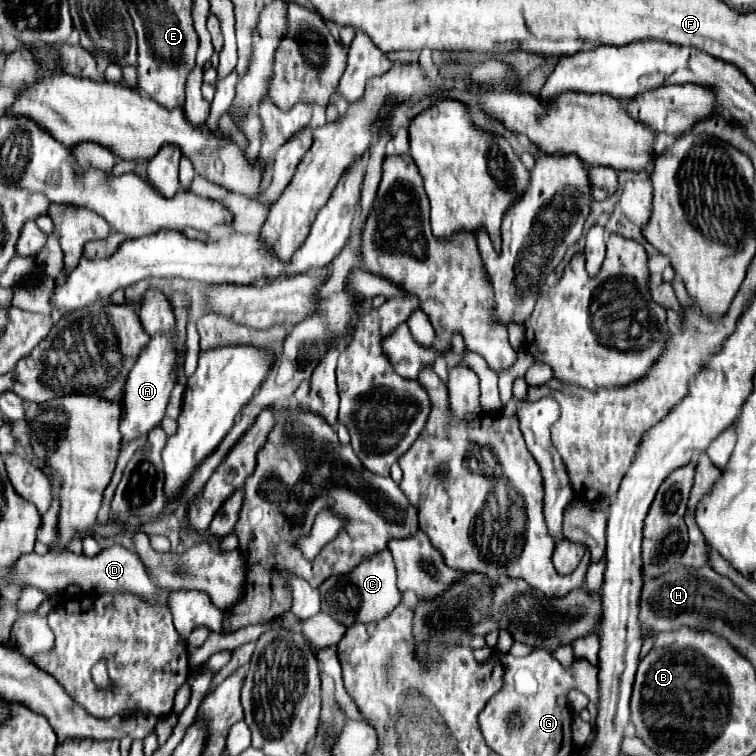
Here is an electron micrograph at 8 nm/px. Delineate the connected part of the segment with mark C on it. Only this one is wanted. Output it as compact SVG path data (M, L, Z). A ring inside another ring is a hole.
M380 551L360 561L350 573L328 577L320 585L320 599L328 601L332 609L340 611L340 623L344 623L346 627L354 623L374 623L390 615L392 609L402 601L402 595L396 587L396 569L392 555L388 551Z

